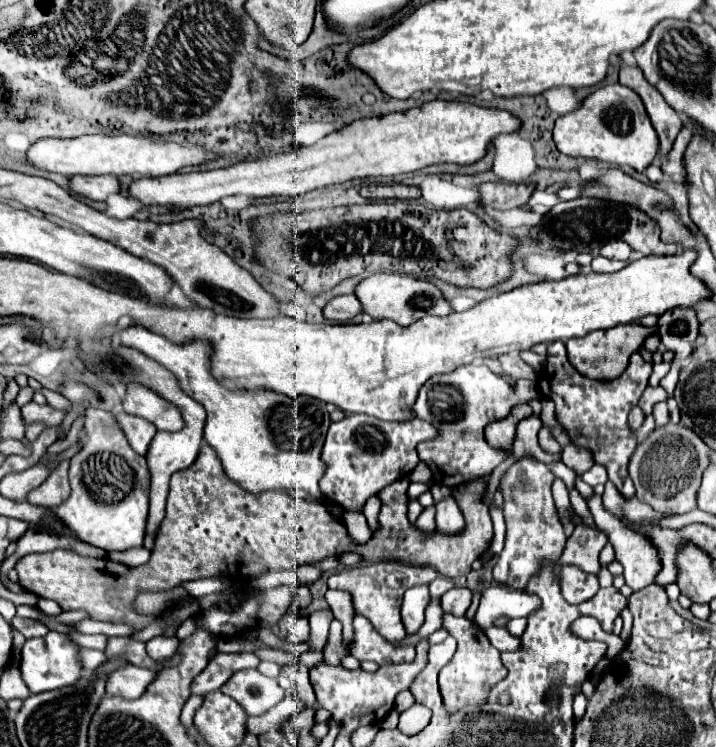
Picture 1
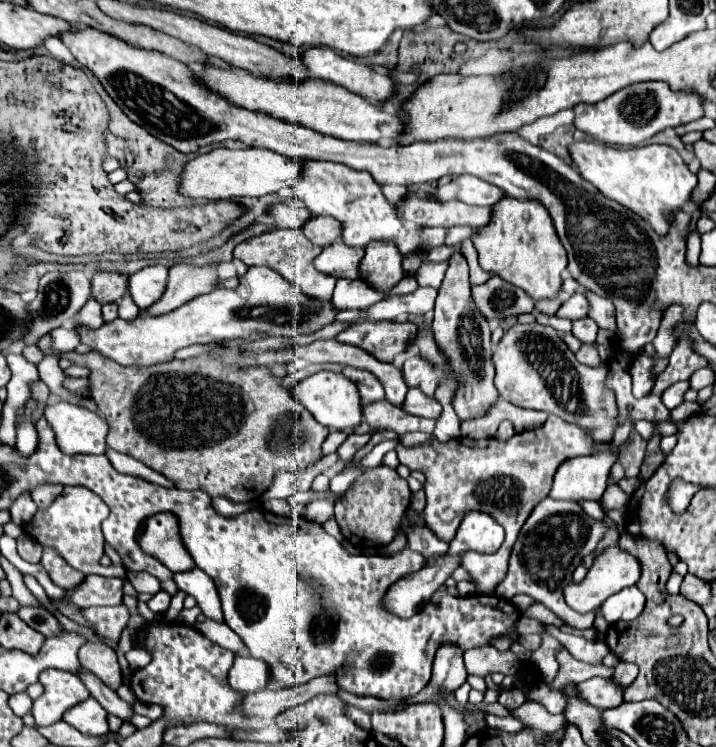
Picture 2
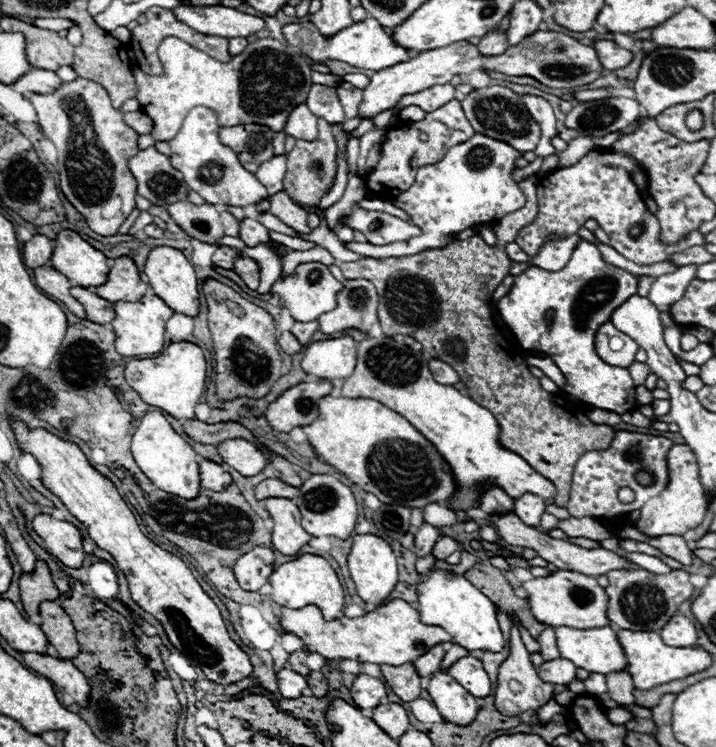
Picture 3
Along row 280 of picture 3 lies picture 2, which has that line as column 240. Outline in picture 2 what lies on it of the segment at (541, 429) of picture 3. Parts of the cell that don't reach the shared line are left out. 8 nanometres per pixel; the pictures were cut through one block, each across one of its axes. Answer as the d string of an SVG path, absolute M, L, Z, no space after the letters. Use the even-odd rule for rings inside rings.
M98 352L62 356L90 368L92 398L110 424L108 446L136 456L152 470L174 480L178 488L204 488L212 498L228 496L236 502L252 502L252 498L262 496L272 486L276 472L300 472L322 460L322 442L328 436L328 428L316 422L268 368L228 368L218 360L208 360L208 356L170 360L146 368L120 366Z

